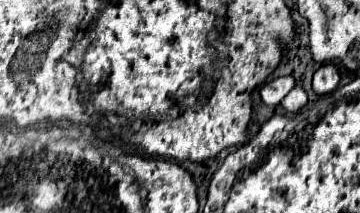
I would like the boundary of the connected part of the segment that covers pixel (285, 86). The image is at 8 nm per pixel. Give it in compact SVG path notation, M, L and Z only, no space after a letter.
M282 76L282 78L274 78L274 80L266 82L260 88L262 102L268 106L278 106L282 102L282 98L292 90L292 86L296 86L296 80L292 76Z

